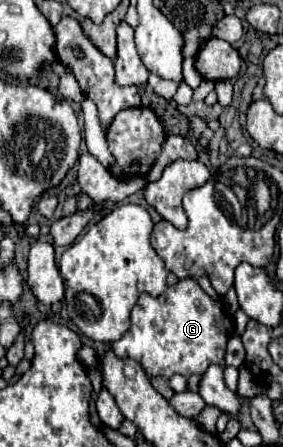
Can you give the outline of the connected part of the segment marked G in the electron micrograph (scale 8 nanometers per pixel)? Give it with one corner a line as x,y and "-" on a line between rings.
181,279
167,287
165,293
153,297
141,293
131,309
129,331
113,343
113,353
119,359
137,361
149,377
163,375
195,375
203,373
211,363
225,367
225,347
235,333
231,313
227,313
223,301
213,301
195,279

